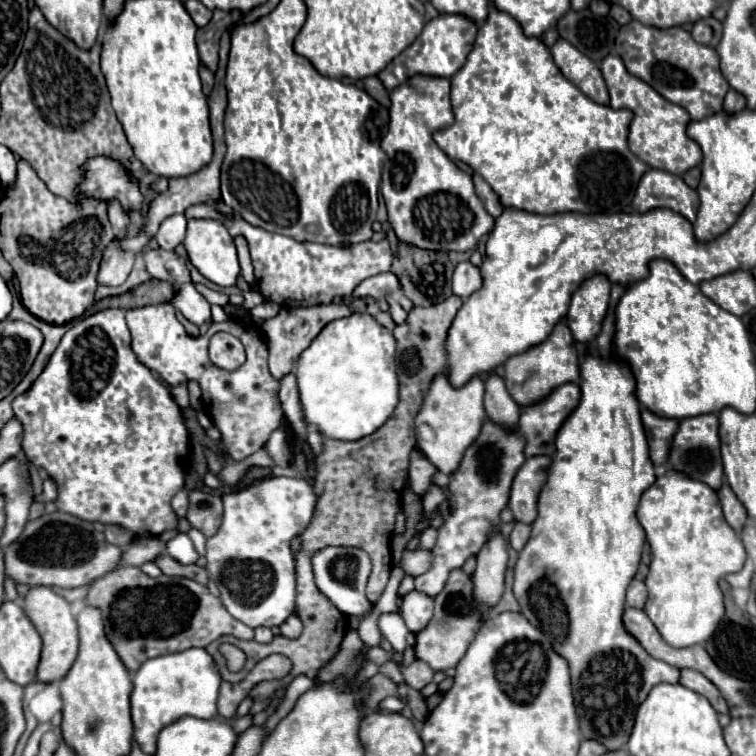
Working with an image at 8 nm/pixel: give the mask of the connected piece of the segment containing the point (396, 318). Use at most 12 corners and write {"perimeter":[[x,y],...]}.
{"perimeter":[[392,295],[386,297],[394,323],[402,323],[408,313]]}

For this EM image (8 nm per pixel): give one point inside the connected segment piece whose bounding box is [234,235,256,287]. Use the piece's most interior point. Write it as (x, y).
(243, 256)

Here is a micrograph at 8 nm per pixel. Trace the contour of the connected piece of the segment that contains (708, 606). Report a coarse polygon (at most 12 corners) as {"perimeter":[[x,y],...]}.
{"perimeter":[[678,473],[642,493],[652,619],[704,643],[720,581],[748,563],[716,491]]}

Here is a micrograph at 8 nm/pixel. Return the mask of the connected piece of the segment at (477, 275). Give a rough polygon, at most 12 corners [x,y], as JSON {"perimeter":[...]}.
{"perimeter":[[462,261],[452,291],[466,299],[482,287],[480,267]]}

